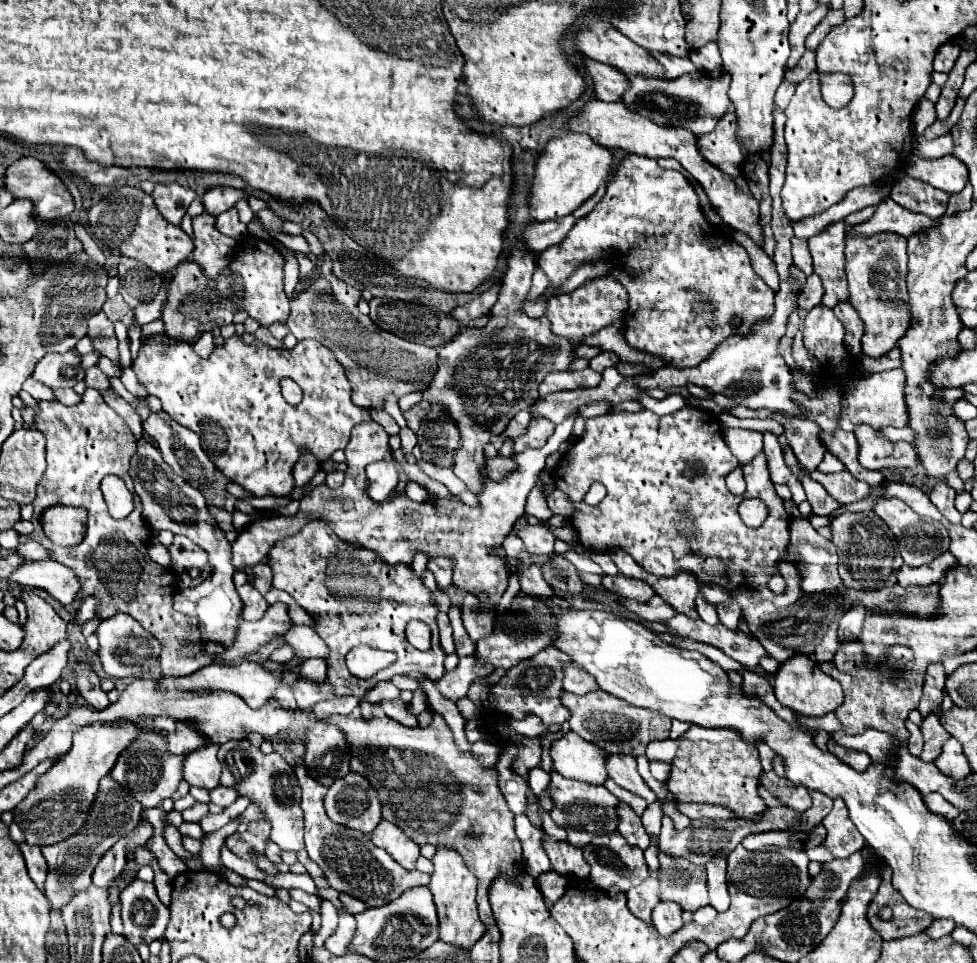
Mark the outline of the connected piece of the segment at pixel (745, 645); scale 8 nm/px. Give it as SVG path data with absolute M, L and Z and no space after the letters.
M678 613L670 621L666 621L666 627L674 635L690 637L694 641L718 647L728 657L736 659L738 663L744 663L748 669L756 669L760 665L760 659L768 657L766 649L760 645L760 641L752 635L746 635L744 631L728 629L726 625L708 625L702 619L692 619L688 615Z

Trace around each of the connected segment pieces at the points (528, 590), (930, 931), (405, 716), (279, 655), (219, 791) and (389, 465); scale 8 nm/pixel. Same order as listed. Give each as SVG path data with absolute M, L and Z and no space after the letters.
M520 565L518 567L518 579L520 579L520 589L524 595L548 595L552 597L554 595L554 589L544 581L542 577L542 571L540 571L540 565Z
M934 919L932 925L928 929L924 929L924 933L932 939L940 939L944 935L950 935L954 927L956 927L956 923L952 919Z
M380 701L378 707L380 707L388 717L392 717L392 719L404 723L404 725L412 725L412 727L418 725L416 717L406 711L406 707L404 707L402 701Z
M284 643L280 648L273 651L270 655L270 660L282 663L290 660L293 656L293 648L287 643Z
M218 785L216 789L210 791L210 799L212 799L212 803L216 803L220 807L228 807L228 805L232 805L238 799L238 793L236 793L234 787Z
M378 461L368 465L368 487L366 493L370 499L382 503L388 499L388 495L394 491L398 483L398 465L396 461Z

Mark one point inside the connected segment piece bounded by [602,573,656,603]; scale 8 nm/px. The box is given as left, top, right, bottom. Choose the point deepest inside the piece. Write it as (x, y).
(635, 589)

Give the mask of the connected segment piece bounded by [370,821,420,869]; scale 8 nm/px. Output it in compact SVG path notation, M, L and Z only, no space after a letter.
M380 821L370 839L374 845L386 849L402 867L414 869L416 859L420 857L420 847L410 837L406 837L400 827L390 821Z

